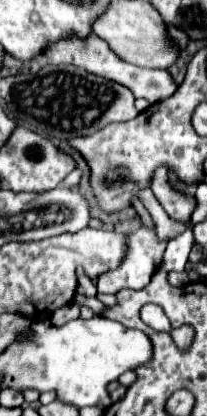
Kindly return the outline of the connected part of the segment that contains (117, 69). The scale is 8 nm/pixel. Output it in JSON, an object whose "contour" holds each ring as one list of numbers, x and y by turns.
{"contour":[[91,33,85,39,81,39,77,35,71,35,67,39,61,39,61,41,53,43,53,45,47,45,43,57,45,57,45,63,55,63,55,65,59,65,59,63,71,63,71,65,79,65,81,69,85,69,85,71,89,71,93,75,101,75,101,77,105,77,109,81,117,81,119,85,125,85,127,89,131,89,131,93,135,97,143,97,151,105,157,103,157,101,165,101,167,97,171,97,177,91,177,85,175,85,175,81,171,79,171,75,167,71,143,69,143,67,137,67,137,65,131,65,131,63,123,61,95,33]]}

